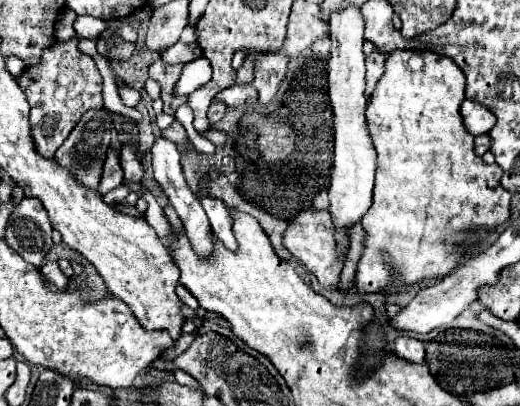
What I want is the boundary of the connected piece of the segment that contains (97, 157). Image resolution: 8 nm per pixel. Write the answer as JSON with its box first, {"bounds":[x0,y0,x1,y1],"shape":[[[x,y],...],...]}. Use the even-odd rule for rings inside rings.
{"bounds":[55,107,111,189],"shape":[[[105,107],[91,109],[79,119],[79,123],[71,131],[71,135],[65,139],[65,143],[55,153],[55,159],[59,165],[67,167],[75,175],[77,181],[81,181],[83,185],[87,185],[91,189],[97,189],[97,185],[101,181],[101,171],[103,171],[105,153],[109,149],[109,143],[111,143],[111,113]]]}

